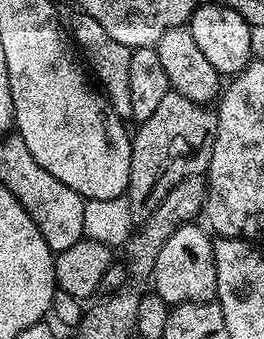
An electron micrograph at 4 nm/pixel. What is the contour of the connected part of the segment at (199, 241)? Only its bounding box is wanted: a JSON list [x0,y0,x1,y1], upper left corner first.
[151,221,217,305]

